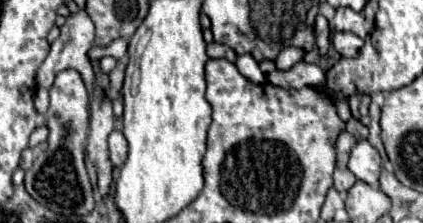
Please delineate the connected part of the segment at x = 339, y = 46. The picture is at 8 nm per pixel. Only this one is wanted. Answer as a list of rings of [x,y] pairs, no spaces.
[[[337,31],[333,33],[333,45],[343,57],[357,57],[359,49],[363,47],[363,39],[349,31]]]

